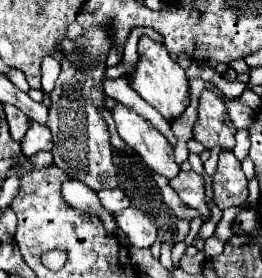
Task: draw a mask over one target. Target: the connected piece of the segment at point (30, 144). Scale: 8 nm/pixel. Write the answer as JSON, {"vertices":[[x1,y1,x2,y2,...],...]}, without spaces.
{"vertices":[[31,123,25,139,21,141,21,149,25,151,27,157,33,157,39,151,51,151,53,149,51,131,47,127,41,127,41,123]]}

